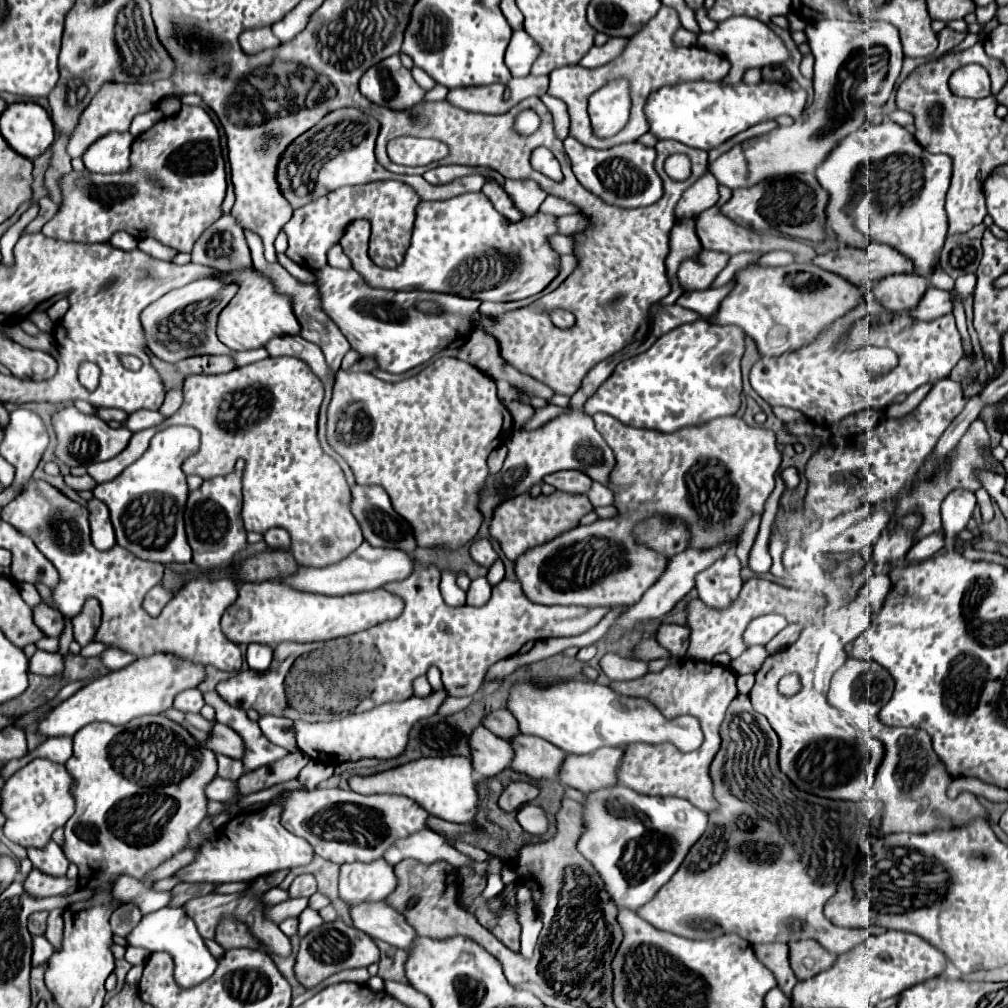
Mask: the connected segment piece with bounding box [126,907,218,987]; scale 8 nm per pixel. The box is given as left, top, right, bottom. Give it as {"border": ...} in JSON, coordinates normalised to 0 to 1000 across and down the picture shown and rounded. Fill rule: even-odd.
{"border":[[[163,900],[163,902],[149,906],[149,908],[143,908],[141,914],[133,920],[133,924],[125,930],[125,938],[127,939],[141,939],[147,943],[169,945],[175,955],[175,961],[173,961],[175,975],[181,979],[192,979],[192,977],[204,973],[216,957],[216,953],[210,949],[210,945],[202,938],[202,932],[198,930],[192,914],[183,906],[181,900],[177,900],[177,902]]]}

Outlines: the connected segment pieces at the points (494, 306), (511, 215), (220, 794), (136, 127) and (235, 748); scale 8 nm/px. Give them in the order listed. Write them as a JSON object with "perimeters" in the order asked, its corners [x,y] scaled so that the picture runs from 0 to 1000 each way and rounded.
{"perimeters":[[[[530,295],[520,297],[520,299],[510,299],[510,301],[478,301],[478,303],[476,303],[476,309],[478,309],[478,311],[488,311],[488,313],[494,313],[494,311],[500,311],[500,309],[516,307],[518,303],[526,303],[528,299],[530,299]]],[[[484,180],[484,182],[480,182],[478,189],[488,199],[492,209],[498,211],[502,217],[506,217],[506,219],[516,219],[518,217],[518,211],[510,205],[508,197],[502,193],[502,189],[496,184],[492,184],[490,180]]],[[[210,773],[208,779],[204,779],[204,791],[208,795],[226,795],[228,791],[236,791],[236,783],[234,783],[234,777],[232,775],[226,775],[226,773]]],[[[151,108],[151,110],[147,110],[147,112],[141,112],[141,114],[133,116],[133,120],[131,120],[131,124],[129,124],[129,132],[131,132],[133,136],[137,136],[139,132],[147,130],[153,122],[157,122],[161,116],[163,116],[163,114],[161,114],[159,108]]],[[[220,717],[210,719],[208,731],[202,737],[202,741],[208,741],[208,745],[230,751],[230,753],[238,753],[242,749],[242,737],[240,737],[238,729],[234,729],[234,725],[230,725],[228,721],[224,721]]]]}

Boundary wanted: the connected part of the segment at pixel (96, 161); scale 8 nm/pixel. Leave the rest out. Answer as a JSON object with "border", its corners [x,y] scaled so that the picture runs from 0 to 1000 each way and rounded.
{"border":[[[113,130],[97,138],[97,142],[89,144],[83,150],[81,160],[85,168],[93,172],[123,172],[129,166],[127,156],[132,141],[133,136],[127,130],[125,132]]]}

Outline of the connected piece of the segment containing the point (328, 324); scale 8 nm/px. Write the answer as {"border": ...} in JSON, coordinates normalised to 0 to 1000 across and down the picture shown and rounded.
{"border":[[[246,227],[242,229],[242,233],[244,233],[244,241],[246,241],[248,249],[250,249],[252,267],[256,267],[262,275],[266,275],[266,277],[270,279],[272,287],[278,289],[278,293],[288,295],[290,309],[292,309],[294,316],[296,316],[298,322],[300,322],[300,330],[298,330],[298,334],[304,336],[304,338],[310,338],[312,342],[315,342],[315,344],[319,346],[319,350],[321,350],[321,354],[323,354],[323,360],[325,360],[329,366],[337,366],[337,358],[339,358],[339,354],[343,352],[343,348],[347,346],[347,342],[345,342],[343,334],[337,330],[337,326],[331,324],[331,318],[319,309],[319,305],[317,305],[317,291],[315,291],[315,285],[313,285],[313,283],[304,283],[304,281],[294,279],[294,277],[292,277],[292,275],[290,275],[280,263],[276,263],[276,261],[266,261],[266,259],[262,257],[262,253],[260,253],[260,239],[256,237],[256,233],[254,233],[252,229],[246,229]]]}

